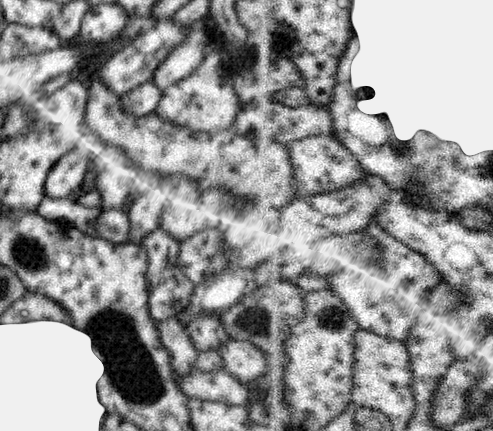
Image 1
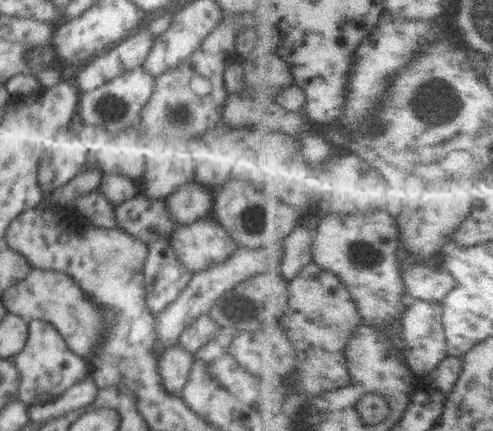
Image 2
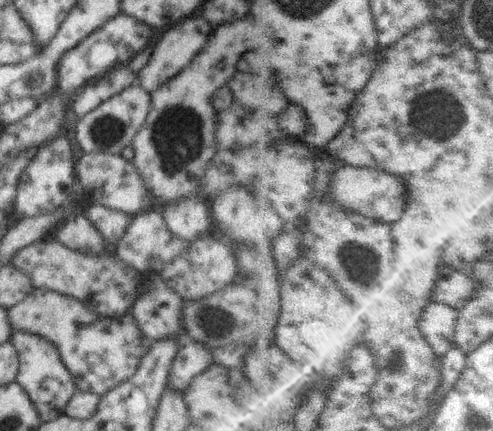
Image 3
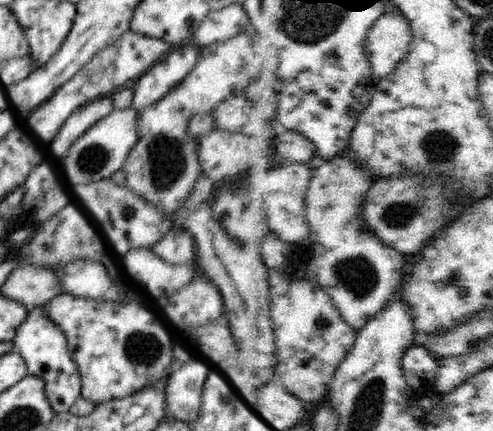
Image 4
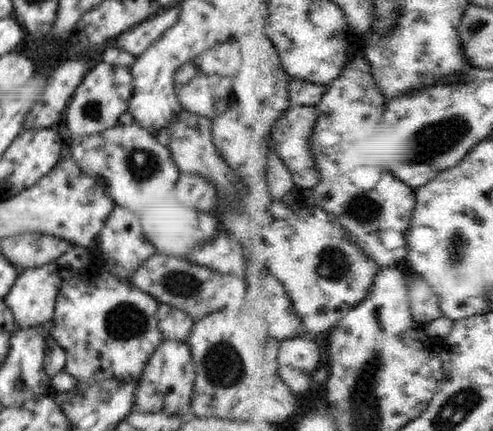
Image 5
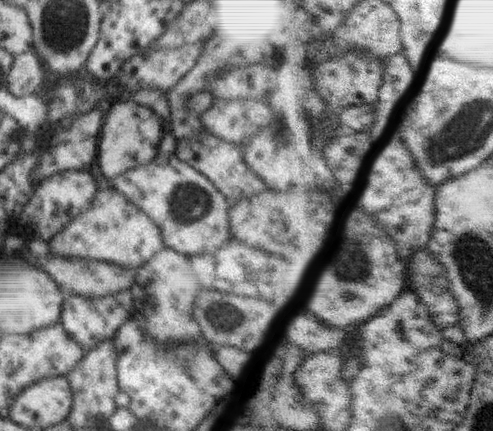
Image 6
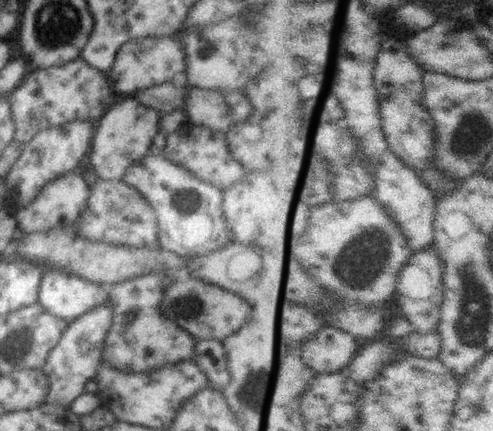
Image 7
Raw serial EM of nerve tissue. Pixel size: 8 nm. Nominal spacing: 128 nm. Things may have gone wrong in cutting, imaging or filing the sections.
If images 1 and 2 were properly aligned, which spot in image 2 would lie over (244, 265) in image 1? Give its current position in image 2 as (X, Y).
(241, 252)

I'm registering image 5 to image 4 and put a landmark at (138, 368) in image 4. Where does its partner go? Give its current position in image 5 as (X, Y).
(120, 338)

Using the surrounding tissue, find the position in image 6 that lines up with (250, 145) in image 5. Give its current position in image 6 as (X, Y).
(294, 174)

